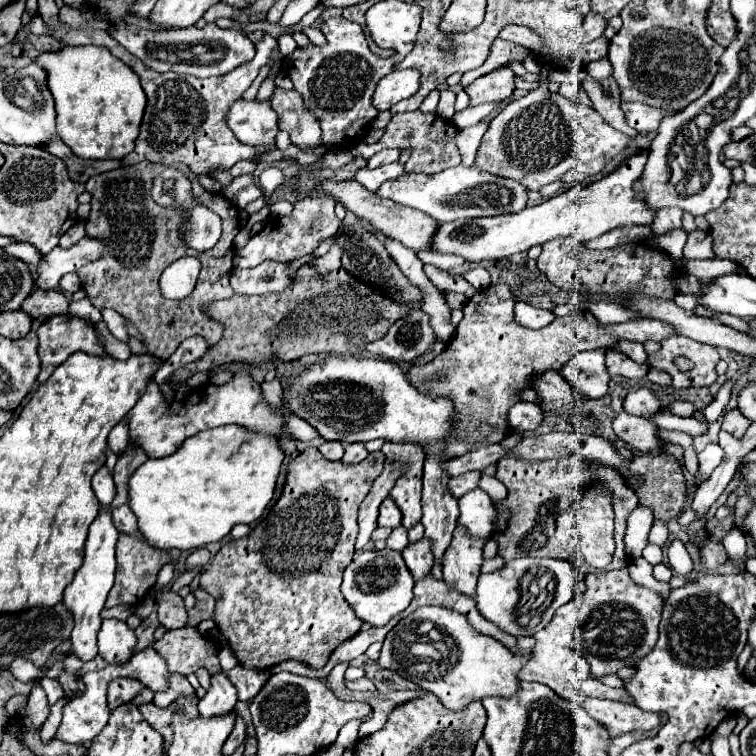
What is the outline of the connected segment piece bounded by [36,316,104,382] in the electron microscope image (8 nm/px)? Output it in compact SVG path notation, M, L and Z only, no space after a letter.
M52 316L38 328L40 340L40 360L42 372L38 382L48 380L48 376L58 368L72 352L88 352L88 354L104 354L98 344L94 324L76 316Z

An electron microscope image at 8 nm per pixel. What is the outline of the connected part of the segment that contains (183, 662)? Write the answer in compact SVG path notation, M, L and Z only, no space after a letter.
M178 628L168 630L160 640L152 642L152 646L164 656L170 672L194 674L198 668L208 668L210 674L220 670L218 660L218 644L200 634L198 628Z

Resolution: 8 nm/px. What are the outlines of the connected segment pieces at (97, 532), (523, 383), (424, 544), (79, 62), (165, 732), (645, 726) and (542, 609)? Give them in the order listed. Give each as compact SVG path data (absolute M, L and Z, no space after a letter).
M100 510L94 522L90 524L90 532L86 538L86 552L84 552L84 564L76 572L70 586L64 590L64 604L74 614L76 626L72 630L72 652L80 656L84 662L92 660L98 654L98 642L96 632L100 628L100 610L104 608L106 596L114 584L116 574L116 558L114 558L114 546L118 540L118 528L112 520L112 510Z
M496 282L476 292L464 304L464 318L454 332L452 344L448 344L448 348L434 360L414 366L408 376L418 388L424 382L428 388L436 388L436 394L454 398L460 418L468 428L474 428L480 422L508 428L504 410L518 402L516 392L526 388L528 380L534 374L540 374L544 370L560 370L560 366L576 352L588 348L616 348L622 340L642 344L646 340L662 342L676 334L678 332L676 328L672 328L672 324L650 318L614 324L612 328L600 328L590 310L554 318L546 328L532 330L514 320L514 296L510 286Z
M422 538L418 542L408 544L402 550L404 562L408 566L408 570L412 572L414 580L418 580L420 576L430 574L430 568L434 564L434 556L432 556L432 540L430 538Z
M64 46L56 52L42 52L34 58L34 64L46 70L46 84L56 104L56 132L76 156L122 160L132 152L146 106L146 94L132 68L102 46Z
M148 702L148 704L140 704L138 710L142 712L144 720L154 728L158 730L162 736L164 736L164 742L166 742L166 748L172 740L172 730L168 726L170 722L170 716L172 716L172 710L170 708L158 708L154 702Z
M586 698L582 706L594 720L602 722L614 736L632 730L658 730L662 726L660 712L644 712L636 704L606 700L606 698Z
M514 558L504 568L478 578L476 602L480 614L510 636L534 636L550 624L560 606L574 598L578 570L570 560L560 558Z

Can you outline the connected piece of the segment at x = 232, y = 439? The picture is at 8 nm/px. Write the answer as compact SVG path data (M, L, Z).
M228 424L202 430L186 438L172 456L150 458L130 476L130 508L138 516L138 528L146 540L162 550L180 548L196 550L210 542L222 540L234 524L252 524L274 496L276 480L284 462L284 450L278 434L250 432L244 426Z

